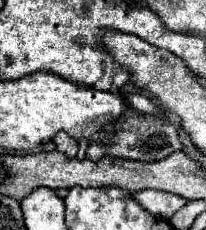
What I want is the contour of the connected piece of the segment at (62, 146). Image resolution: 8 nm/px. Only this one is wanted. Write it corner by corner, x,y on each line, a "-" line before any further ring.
59,132
59,134
53,138
53,144
55,144
55,150
57,150
57,152
63,152
67,158
75,158
75,156
77,156
77,150
79,150
77,140
71,138
69,134

